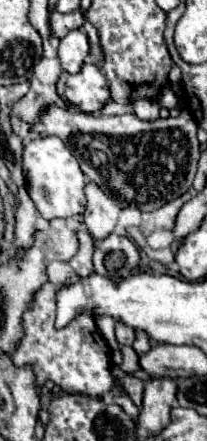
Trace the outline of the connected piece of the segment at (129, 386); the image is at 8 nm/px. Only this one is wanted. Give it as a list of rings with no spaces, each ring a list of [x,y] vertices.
[[[114,366],[112,368],[112,374],[116,376],[116,378],[120,378],[122,380],[122,388],[126,390],[126,394],[130,396],[130,400],[138,406],[138,408],[142,408],[142,394],[144,394],[144,382],[140,380],[140,378],[130,378],[126,372],[122,372],[118,366]]]

